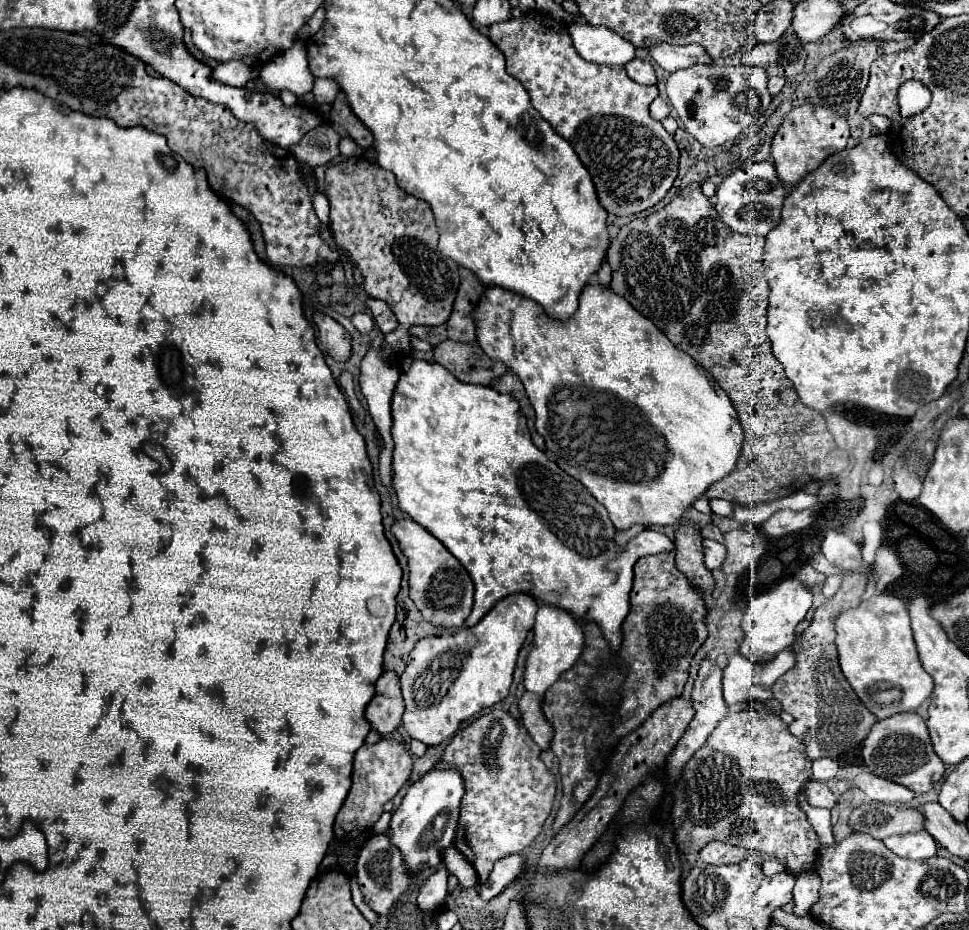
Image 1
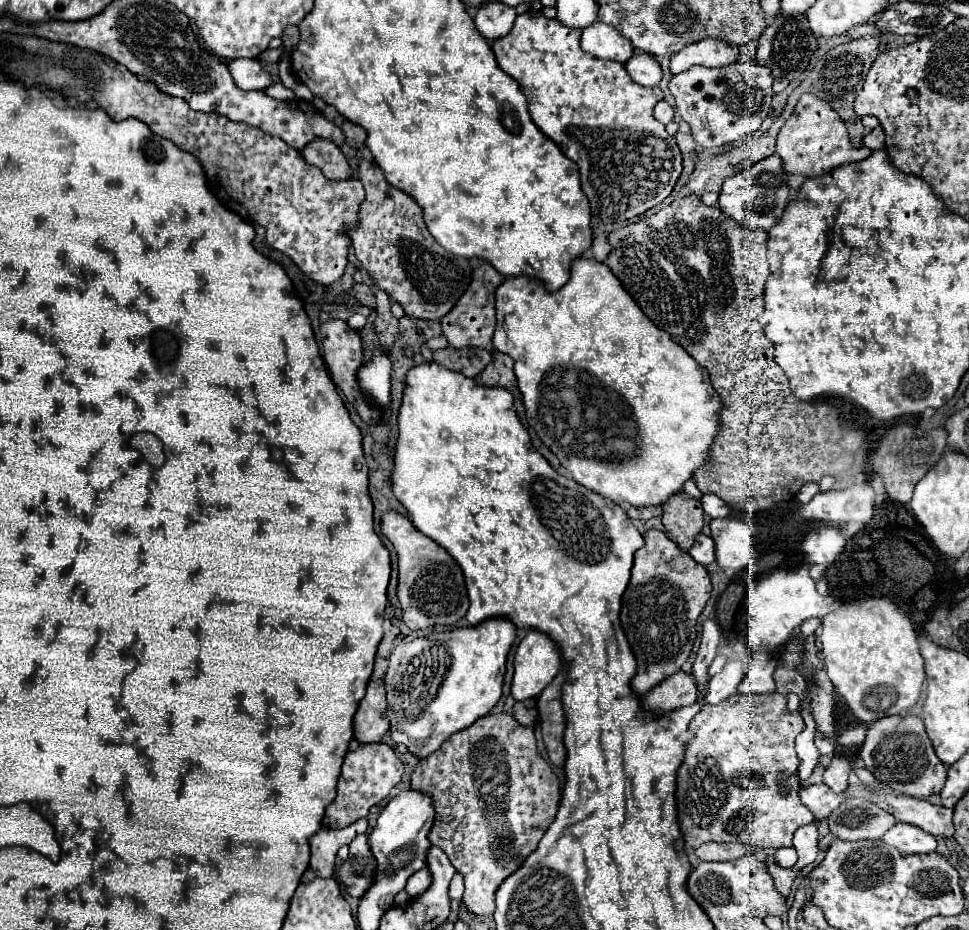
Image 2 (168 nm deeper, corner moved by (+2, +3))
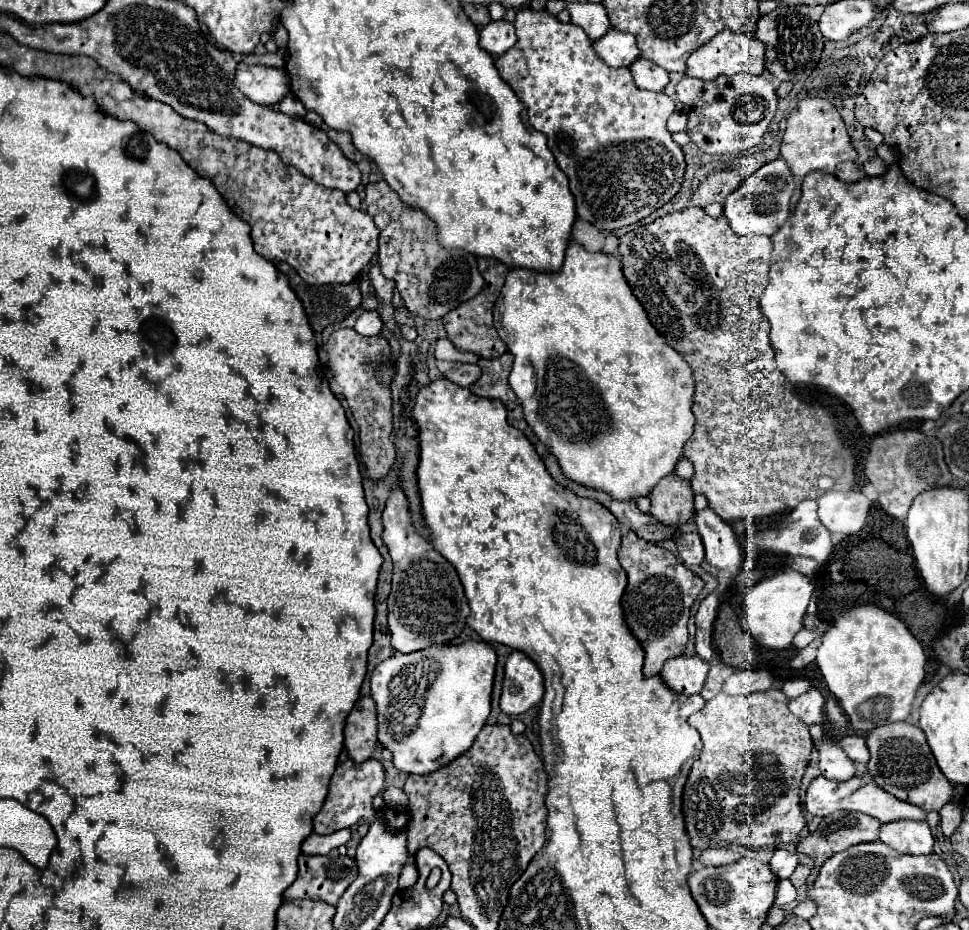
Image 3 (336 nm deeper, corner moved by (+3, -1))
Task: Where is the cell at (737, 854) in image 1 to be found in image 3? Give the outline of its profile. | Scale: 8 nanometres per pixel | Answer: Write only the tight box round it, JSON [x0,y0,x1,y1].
[700,844,746,866]

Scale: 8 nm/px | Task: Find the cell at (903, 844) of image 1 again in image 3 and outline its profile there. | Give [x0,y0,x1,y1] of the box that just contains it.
[880,820,934,854]

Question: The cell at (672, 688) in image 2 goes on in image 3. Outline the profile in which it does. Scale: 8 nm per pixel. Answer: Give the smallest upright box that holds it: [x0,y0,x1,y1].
[660,654,710,694]

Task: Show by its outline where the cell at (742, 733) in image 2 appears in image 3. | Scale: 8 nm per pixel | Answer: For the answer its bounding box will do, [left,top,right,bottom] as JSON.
[684,688,812,848]

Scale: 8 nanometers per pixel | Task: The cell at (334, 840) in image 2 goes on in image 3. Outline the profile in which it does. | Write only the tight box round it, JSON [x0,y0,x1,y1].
[302,830,350,854]

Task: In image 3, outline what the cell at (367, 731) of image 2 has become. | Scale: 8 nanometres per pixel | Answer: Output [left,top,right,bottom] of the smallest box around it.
[344,696,376,762]

